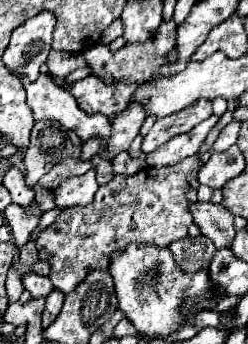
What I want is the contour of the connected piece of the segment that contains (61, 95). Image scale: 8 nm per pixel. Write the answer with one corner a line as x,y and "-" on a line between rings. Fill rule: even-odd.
39,73
37,81
29,81
25,75
19,75
25,91
27,91
27,105
31,107
33,111
33,117
35,121
41,121
41,119
55,119
59,123
63,123
63,127
67,129
73,129
83,141
89,139
91,135
101,135
101,139
105,139
105,135
111,133
111,123
105,115
87,115
85,111
79,109
75,97
61,85
57,85
55,77
51,73

